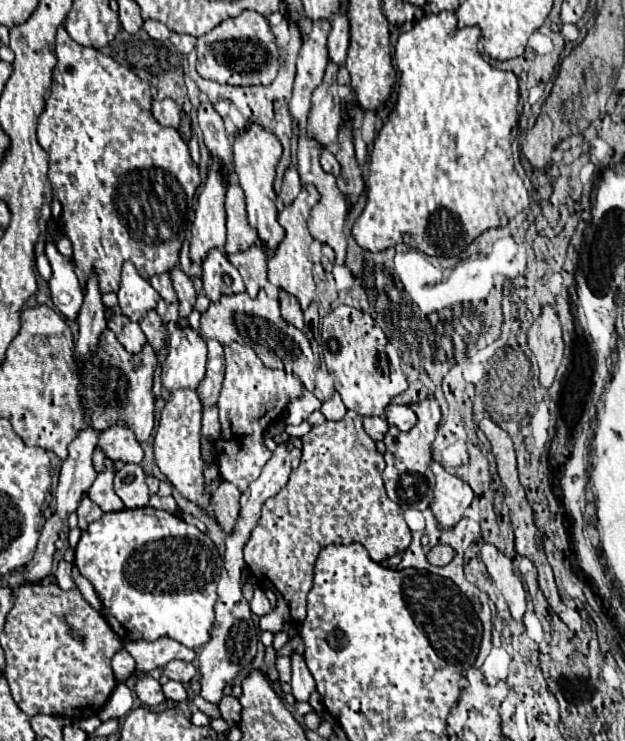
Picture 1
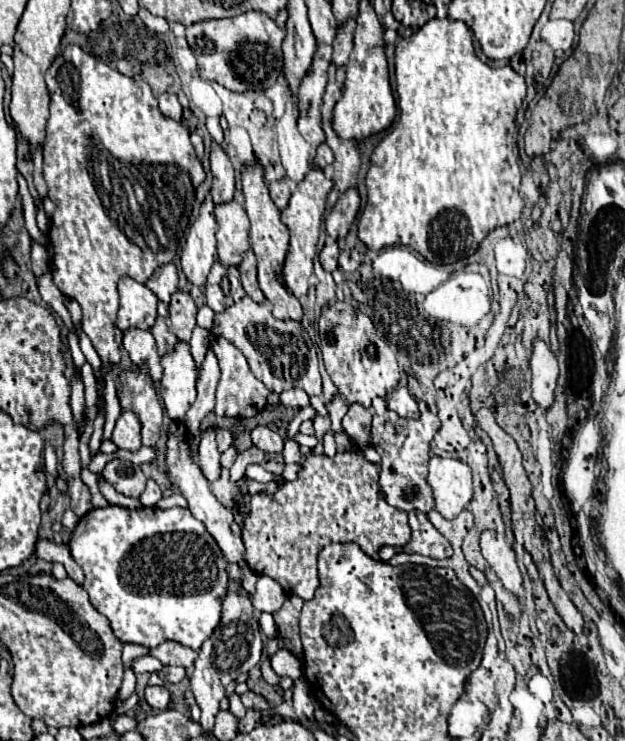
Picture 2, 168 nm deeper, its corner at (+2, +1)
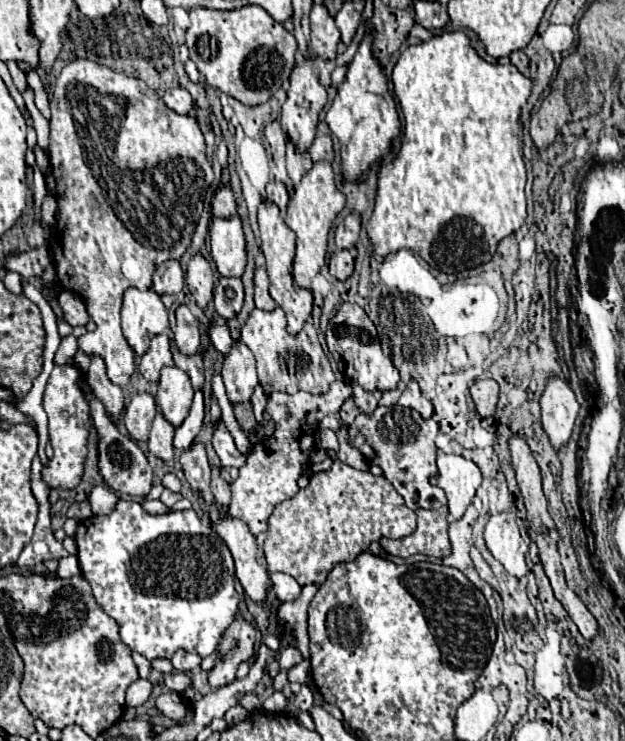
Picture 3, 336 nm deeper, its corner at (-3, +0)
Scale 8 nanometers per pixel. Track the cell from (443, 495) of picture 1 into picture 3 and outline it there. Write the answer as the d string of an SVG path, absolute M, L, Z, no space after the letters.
M438 451L438 479L434 479L434 483L444 489L448 497L448 521L458 521L464 515L480 481L482 475L474 461L468 461L462 455L446 455Z

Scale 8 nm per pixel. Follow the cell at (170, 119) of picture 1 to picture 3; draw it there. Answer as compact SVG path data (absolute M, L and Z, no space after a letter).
M184 87L168 89L168 91L164 93L164 103L166 103L172 111L176 111L176 113L180 113L180 115L188 115L188 113L194 109L192 97L190 97L190 93L188 93Z

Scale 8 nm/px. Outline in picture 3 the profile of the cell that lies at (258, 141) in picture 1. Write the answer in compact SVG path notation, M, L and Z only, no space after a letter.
M262 201L260 209L258 209L258 225L260 225L260 235L262 235L262 251L266 257L266 269L268 269L268 277L270 277L270 295L284 309L284 313L288 317L288 333L296 335L312 313L312 293L308 289L300 289L292 274L296 235L282 221L278 207L268 201Z

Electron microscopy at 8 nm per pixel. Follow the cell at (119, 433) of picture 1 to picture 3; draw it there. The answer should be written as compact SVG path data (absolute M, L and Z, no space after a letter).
M138 393L132 397L124 413L124 423L134 441L148 439L154 415L156 415L156 401L150 393Z

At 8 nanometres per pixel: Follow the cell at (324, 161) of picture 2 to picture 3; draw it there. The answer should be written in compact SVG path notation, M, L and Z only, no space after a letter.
M318 135L310 147L310 157L312 161L332 161L334 159L332 139L328 135Z

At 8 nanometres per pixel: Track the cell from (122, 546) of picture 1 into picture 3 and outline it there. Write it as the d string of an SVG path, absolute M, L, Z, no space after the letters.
M120 499L110 515L92 515L78 523L78 561L100 607L120 625L122 641L146 659L170 659L176 649L208 657L218 649L226 627L238 613L234 561L226 543L192 509L148 515L138 501Z

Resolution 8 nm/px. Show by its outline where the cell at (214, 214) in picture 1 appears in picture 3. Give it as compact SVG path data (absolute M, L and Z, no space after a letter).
M196 255L186 271L186 285L190 293L194 295L198 307L204 311L206 305L212 299L212 289L214 289L214 273L210 267L210 261L206 261L202 255Z

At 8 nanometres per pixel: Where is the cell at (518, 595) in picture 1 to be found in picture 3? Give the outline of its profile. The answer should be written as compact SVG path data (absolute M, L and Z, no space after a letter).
M512 511L492 515L484 529L484 539L490 553L506 567L508 573L518 579L526 575L528 567L520 549L520 529Z

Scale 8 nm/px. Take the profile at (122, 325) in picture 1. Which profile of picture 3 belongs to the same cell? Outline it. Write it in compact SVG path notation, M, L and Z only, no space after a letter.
M164 333L156 335L150 343L148 353L142 355L140 373L150 383L156 383L160 379L160 369L172 367L172 365L174 365L174 359L172 359L172 351L170 351L170 337Z

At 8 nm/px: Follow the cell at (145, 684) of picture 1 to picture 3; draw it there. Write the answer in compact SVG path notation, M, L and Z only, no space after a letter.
M164 693L164 695L160 695L160 697L156 699L156 707L158 707L166 717L170 717L170 719L174 719L174 721L182 721L182 719L188 715L188 711L190 711L190 707L186 705L186 701L184 701L182 695L178 695L178 693Z

